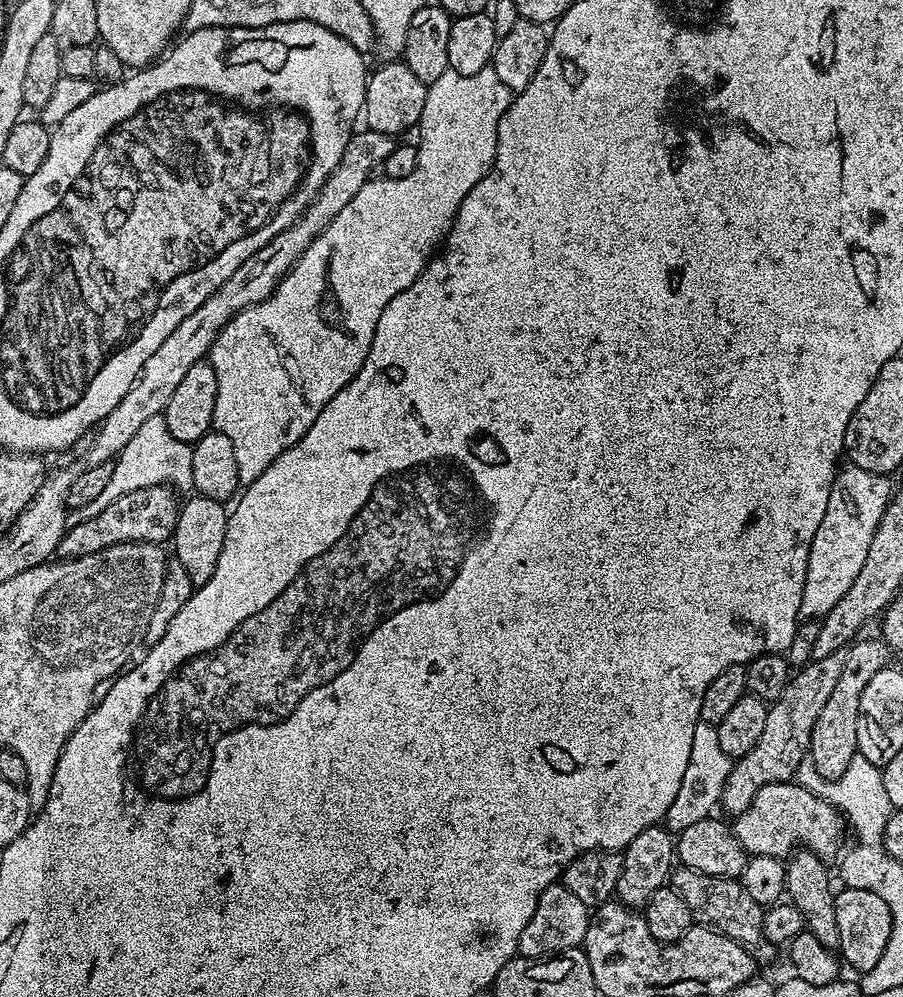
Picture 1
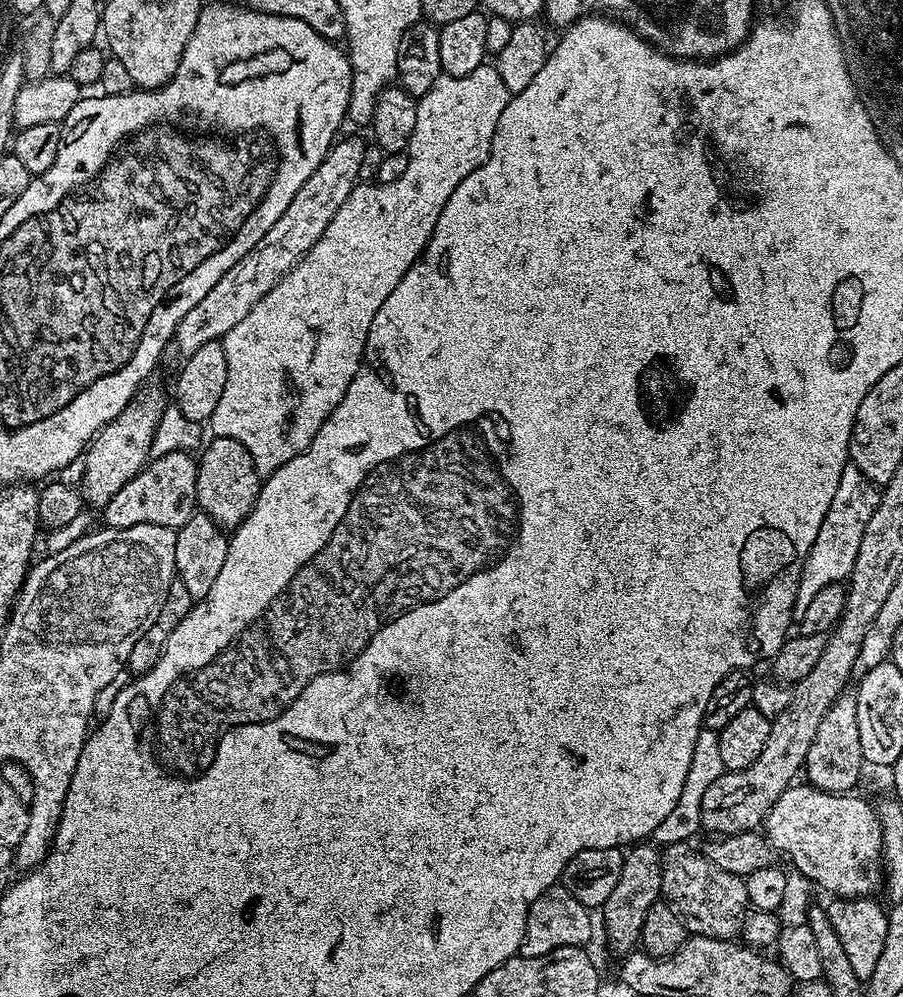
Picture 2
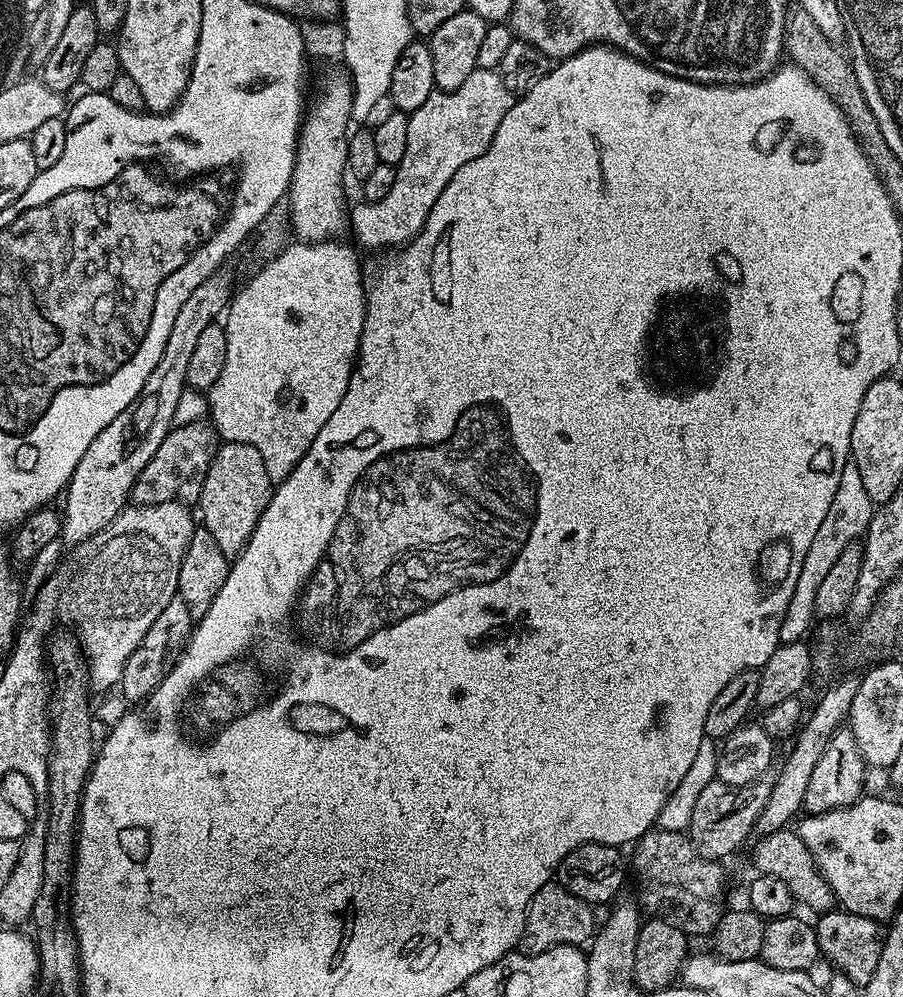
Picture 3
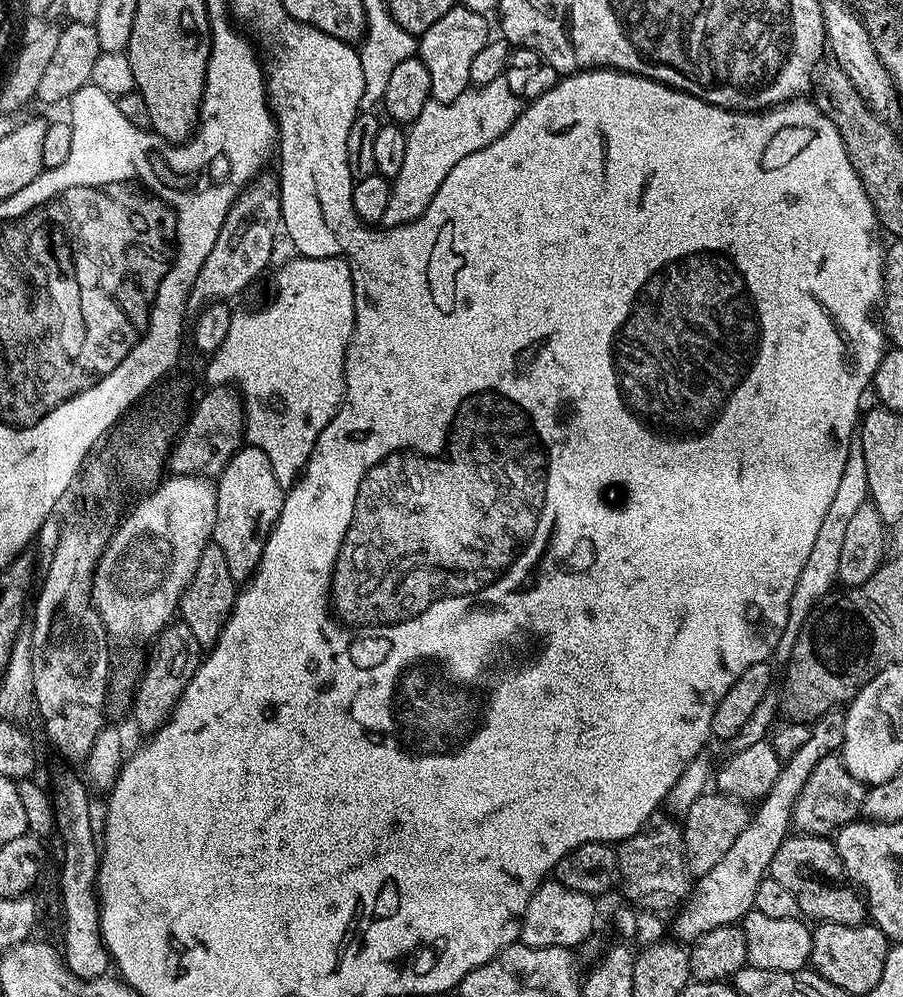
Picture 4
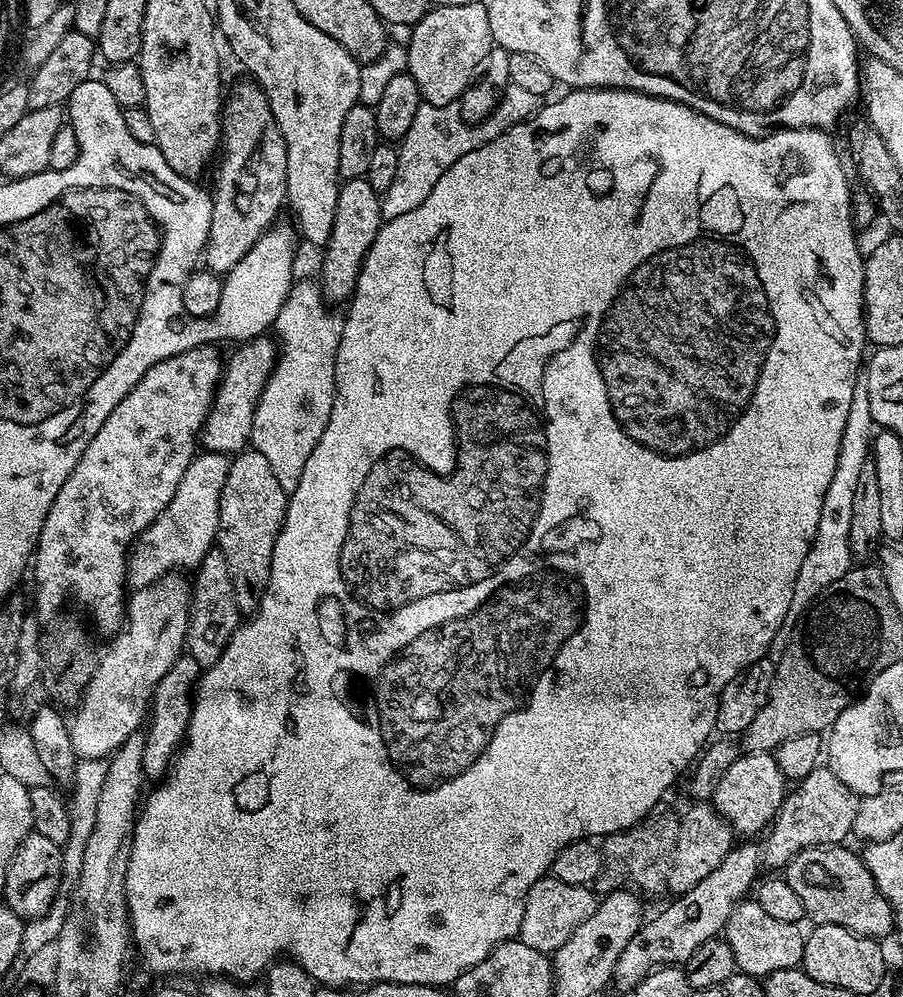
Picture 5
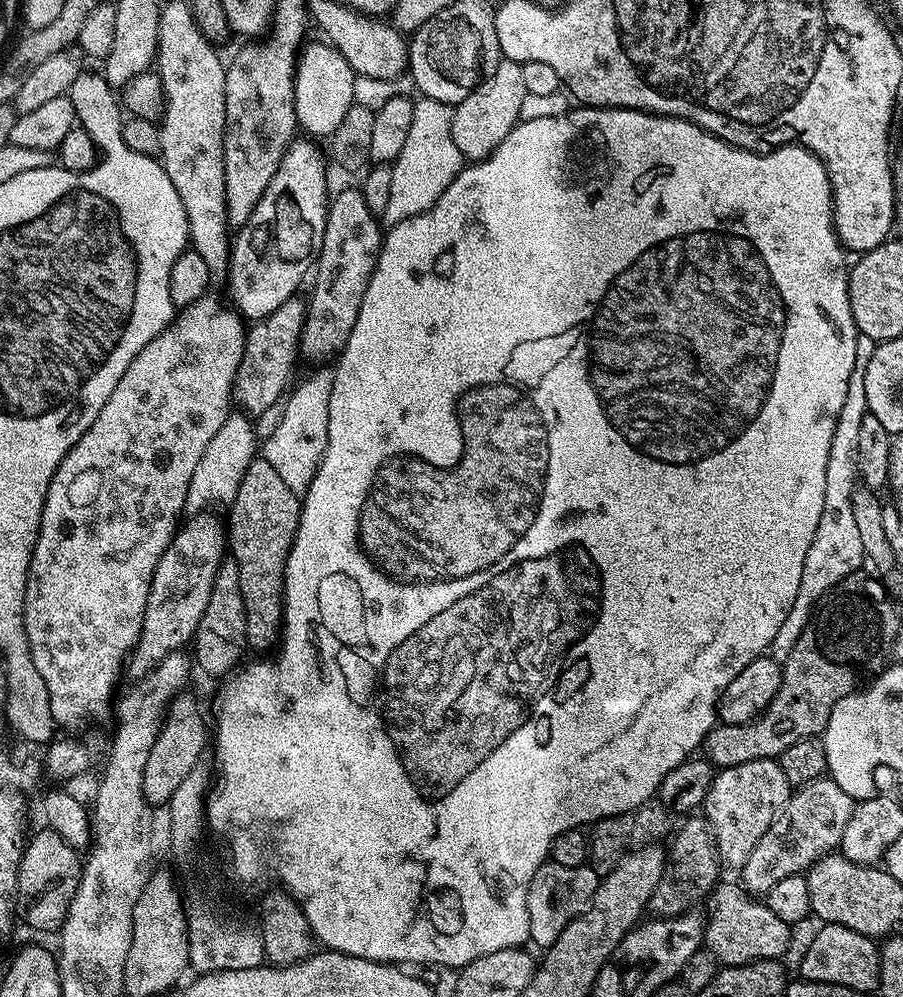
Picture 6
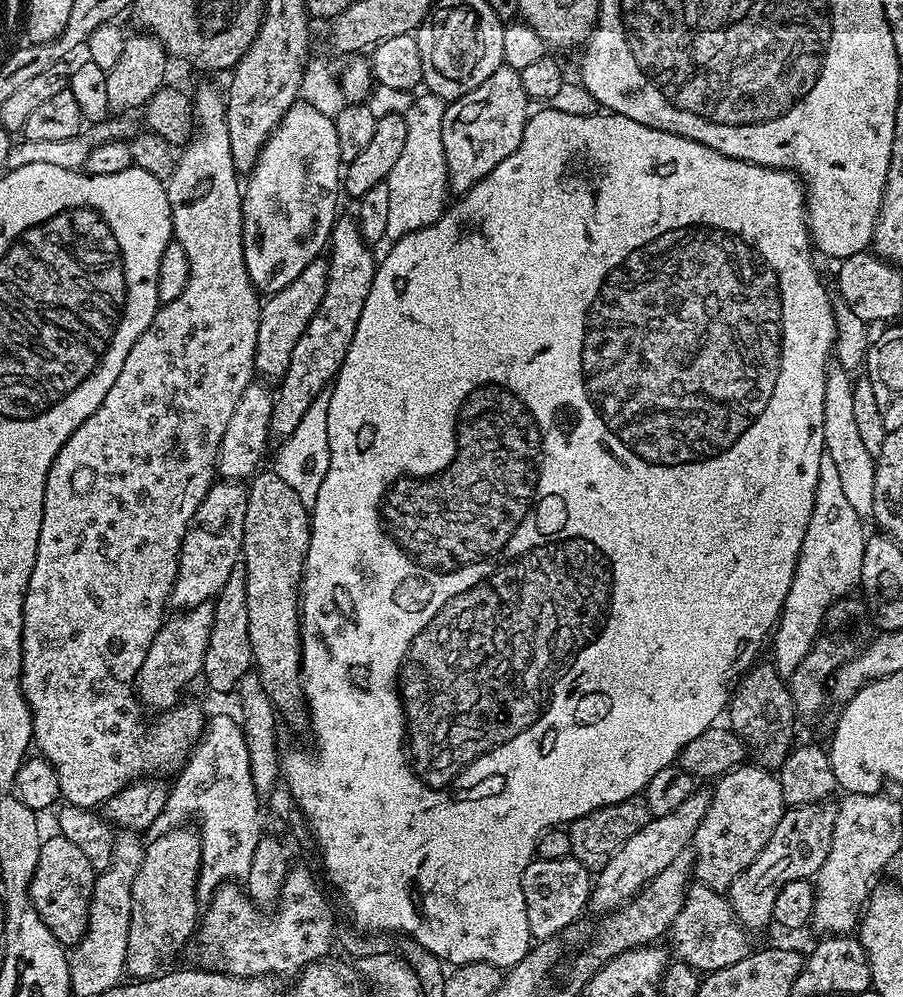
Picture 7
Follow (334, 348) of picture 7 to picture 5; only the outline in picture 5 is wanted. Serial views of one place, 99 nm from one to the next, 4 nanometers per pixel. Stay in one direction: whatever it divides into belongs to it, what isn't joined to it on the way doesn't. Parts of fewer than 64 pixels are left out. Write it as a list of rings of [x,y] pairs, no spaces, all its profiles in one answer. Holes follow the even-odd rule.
[[[366,178],[345,179],[339,185],[336,193],[336,210],[332,219],[332,233],[328,235],[328,243],[322,248],[324,261],[320,264],[318,277],[322,295],[329,305],[343,305],[356,288],[366,254],[374,238],[378,238],[380,225],[385,221],[380,205],[381,199],[381,193],[376,192]]]

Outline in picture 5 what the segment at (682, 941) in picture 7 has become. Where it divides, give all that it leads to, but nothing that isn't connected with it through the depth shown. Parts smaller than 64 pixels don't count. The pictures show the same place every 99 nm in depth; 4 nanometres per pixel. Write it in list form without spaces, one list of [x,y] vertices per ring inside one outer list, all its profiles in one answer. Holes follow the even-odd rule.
[[[745,898],[733,908],[722,936],[734,950],[736,967],[743,975],[763,978],[774,970],[801,967],[806,932],[800,924],[781,922],[771,914],[766,914],[755,899]]]

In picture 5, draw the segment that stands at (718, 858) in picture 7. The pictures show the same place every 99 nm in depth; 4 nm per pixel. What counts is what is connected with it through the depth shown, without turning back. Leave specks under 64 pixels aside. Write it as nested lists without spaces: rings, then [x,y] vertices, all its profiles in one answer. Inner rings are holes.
[[[744,752],[726,770],[711,803],[717,812],[732,825],[733,833],[744,838],[756,838],[775,820],[786,795],[786,781],[772,752]]]

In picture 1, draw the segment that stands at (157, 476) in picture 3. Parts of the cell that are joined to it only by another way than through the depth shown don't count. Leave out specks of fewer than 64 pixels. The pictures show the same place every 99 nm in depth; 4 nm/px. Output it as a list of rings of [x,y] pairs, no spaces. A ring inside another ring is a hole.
[[[166,484],[146,486],[146,490],[130,490],[130,494],[122,494],[122,498],[110,502],[110,506],[102,510],[102,514],[89,520],[77,519],[65,531],[58,549],[59,555],[71,558],[94,554],[98,550],[130,542],[163,545],[171,541],[172,532],[176,528],[176,519],[180,513],[180,504],[176,496],[177,493]]]

